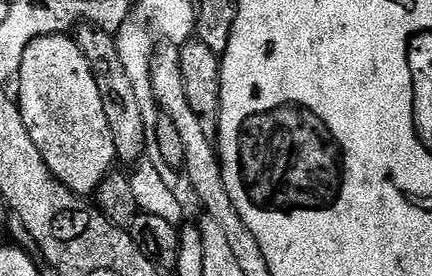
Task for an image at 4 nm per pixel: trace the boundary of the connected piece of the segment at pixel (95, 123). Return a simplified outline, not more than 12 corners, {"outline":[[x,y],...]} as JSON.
{"outline":[[25,50],[21,120],[53,176],[94,195],[117,159],[85,52]]}

